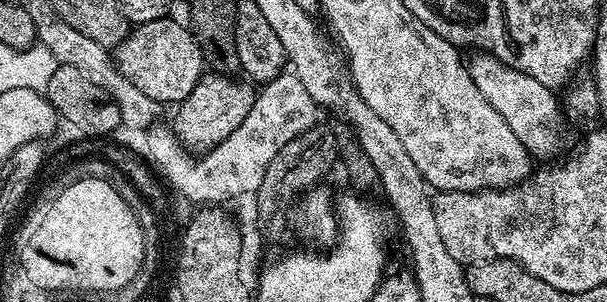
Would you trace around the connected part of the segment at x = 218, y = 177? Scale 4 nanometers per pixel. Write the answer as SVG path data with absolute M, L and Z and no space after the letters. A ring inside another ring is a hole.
M283 71L273 81L264 82L251 111L247 111L247 119L243 119L221 145L200 154L195 160L194 154L177 140L172 128L165 126L164 129L157 123L144 130L145 153L150 158L145 157L155 166L156 172L166 182L169 180L187 200L198 201L197 205L201 207L221 207L226 204L224 201L232 202L244 192L256 193L259 183L263 183L267 163L271 163L291 139L318 124L317 113L319 107L315 99L307 95L307 87L299 83L293 72Z

